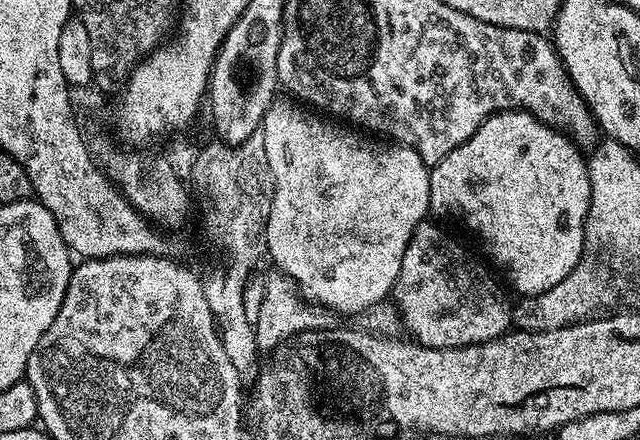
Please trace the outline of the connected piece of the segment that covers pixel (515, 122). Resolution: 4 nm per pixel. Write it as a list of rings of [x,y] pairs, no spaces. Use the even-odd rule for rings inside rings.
[[[499,111],[492,115],[477,129],[474,134],[458,149],[454,149],[431,168],[429,177],[429,205],[433,216],[449,215],[452,219],[461,219],[468,227],[476,230],[476,235],[488,246],[492,259],[508,274],[512,287],[521,296],[541,295],[546,289],[554,289],[558,281],[562,281],[585,258],[586,244],[584,242],[584,220],[586,218],[586,192],[588,189],[588,176],[586,174],[586,159],[578,150],[575,143],[567,135],[555,131],[553,127],[547,127],[545,123],[539,123],[536,118],[526,111]]]

